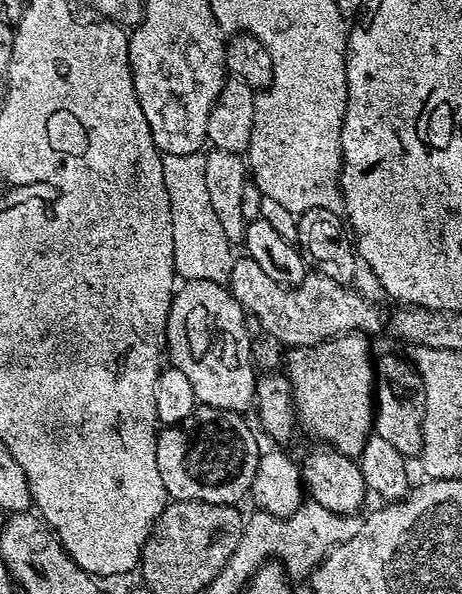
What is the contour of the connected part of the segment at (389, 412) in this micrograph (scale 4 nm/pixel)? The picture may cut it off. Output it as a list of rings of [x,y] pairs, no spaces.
[[[383,356],[377,360],[377,407],[373,412],[374,435],[393,442],[401,455],[414,458],[423,451],[425,422],[425,382],[418,367],[399,356]]]

